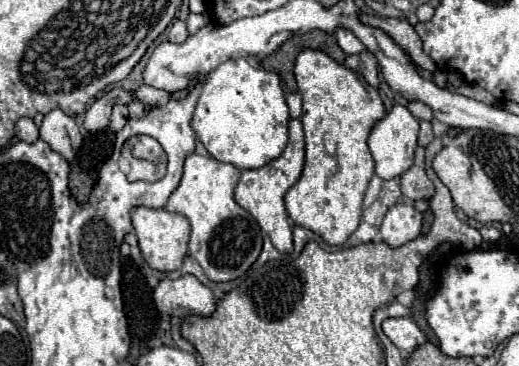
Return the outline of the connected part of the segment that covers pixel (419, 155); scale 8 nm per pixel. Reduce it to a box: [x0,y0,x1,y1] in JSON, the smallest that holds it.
[401,148,435,202]

